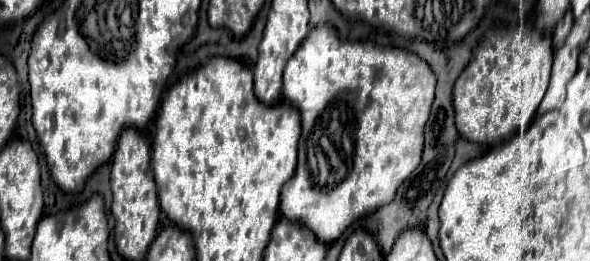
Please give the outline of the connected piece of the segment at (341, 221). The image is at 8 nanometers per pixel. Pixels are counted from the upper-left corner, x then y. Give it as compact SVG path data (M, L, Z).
M330 24L310 30L298 52L284 68L284 98L302 114L302 138L298 166L280 194L280 212L288 220L300 220L324 244L334 242L354 220L388 204L398 186L420 164L424 126L434 100L436 78L430 66L414 52L380 46L374 42L342 40Z

